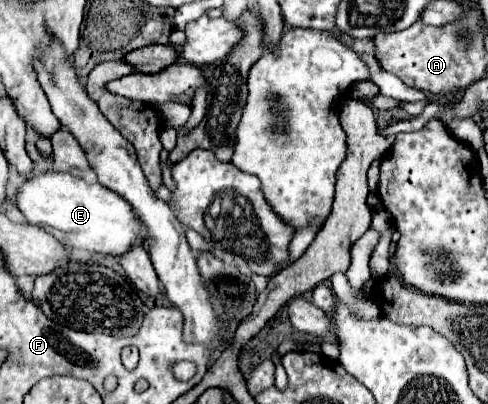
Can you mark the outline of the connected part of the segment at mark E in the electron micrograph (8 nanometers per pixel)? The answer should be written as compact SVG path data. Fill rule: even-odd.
M44 172L28 178L16 192L16 206L26 222L50 232L58 242L102 254L124 254L136 238L146 236L138 216L126 200L100 184L88 184L68 172Z

